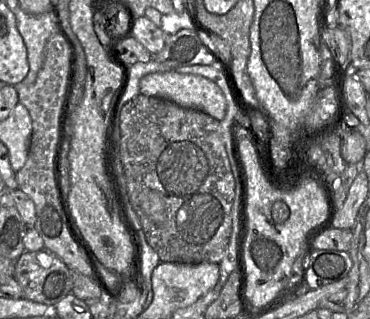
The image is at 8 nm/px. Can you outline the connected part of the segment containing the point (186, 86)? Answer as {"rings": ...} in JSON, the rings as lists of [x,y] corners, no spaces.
{"rings":[[[174,70],[145,75],[139,83],[140,93],[168,99],[177,105],[207,113],[218,121],[226,115],[226,99],[221,89],[213,81],[195,74],[184,74]]]}

